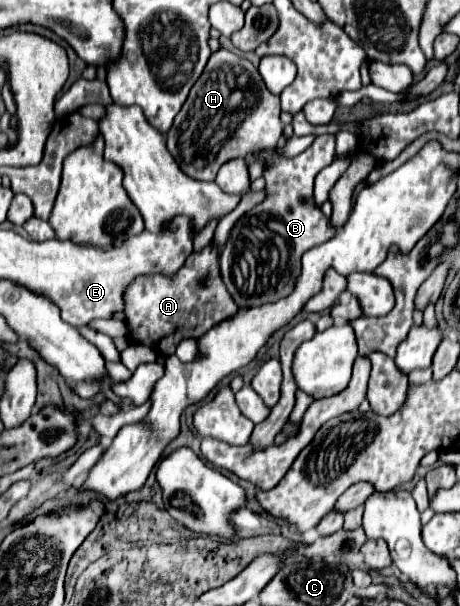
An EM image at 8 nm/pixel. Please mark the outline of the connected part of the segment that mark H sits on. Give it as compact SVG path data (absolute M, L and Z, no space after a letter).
M226 49L212 53L206 71L190 89L180 113L166 133L166 147L180 169L200 181L214 181L226 159L276 147L282 135L280 97L270 93L258 69Z

